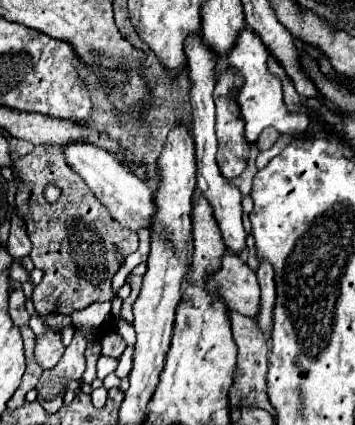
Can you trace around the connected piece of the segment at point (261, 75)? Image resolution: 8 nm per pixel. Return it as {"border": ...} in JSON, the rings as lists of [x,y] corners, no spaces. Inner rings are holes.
{"border":[[[242,28],[240,32],[242,34],[236,40],[236,48],[232,48],[232,52],[228,52],[228,62],[232,68],[236,68],[246,78],[244,86],[236,94],[236,102],[244,116],[244,122],[246,122],[246,140],[256,142],[260,132],[268,126],[276,128],[280,134],[292,134],[292,136],[306,132],[306,128],[310,124],[310,116],[300,116],[300,114],[288,112],[288,108],[282,100],[282,82],[266,66],[268,50],[264,48],[262,40],[250,28]]]}

